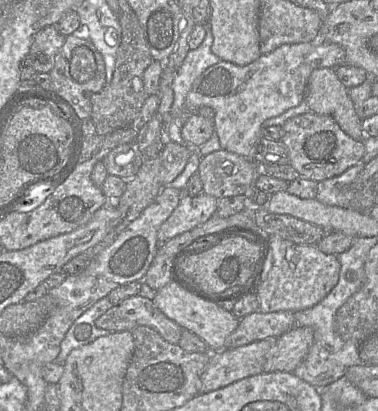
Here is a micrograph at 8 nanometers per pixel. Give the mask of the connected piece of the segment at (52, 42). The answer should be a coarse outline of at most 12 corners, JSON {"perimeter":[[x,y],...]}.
{"perimeter":[[55,26],[32,38],[28,58],[49,73],[65,42]]}

